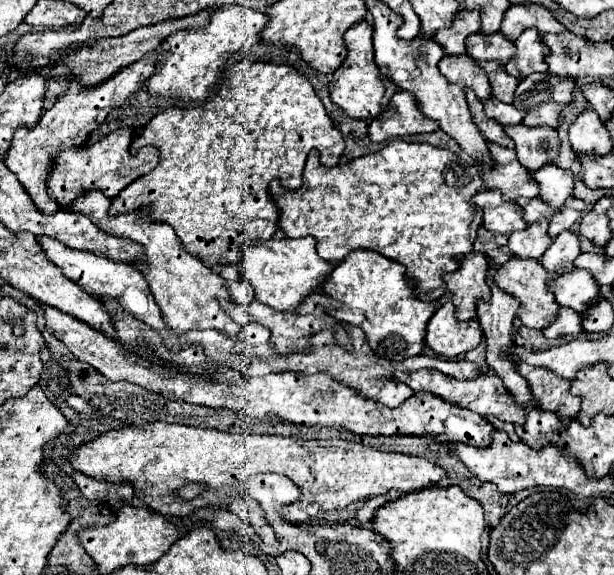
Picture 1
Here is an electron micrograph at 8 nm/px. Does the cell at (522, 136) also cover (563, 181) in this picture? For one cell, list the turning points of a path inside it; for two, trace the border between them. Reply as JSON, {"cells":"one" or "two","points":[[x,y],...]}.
{"cells":"two","points":[[529,171],[538,170],[539,168],[545,166],[545,164],[552,163]]}

